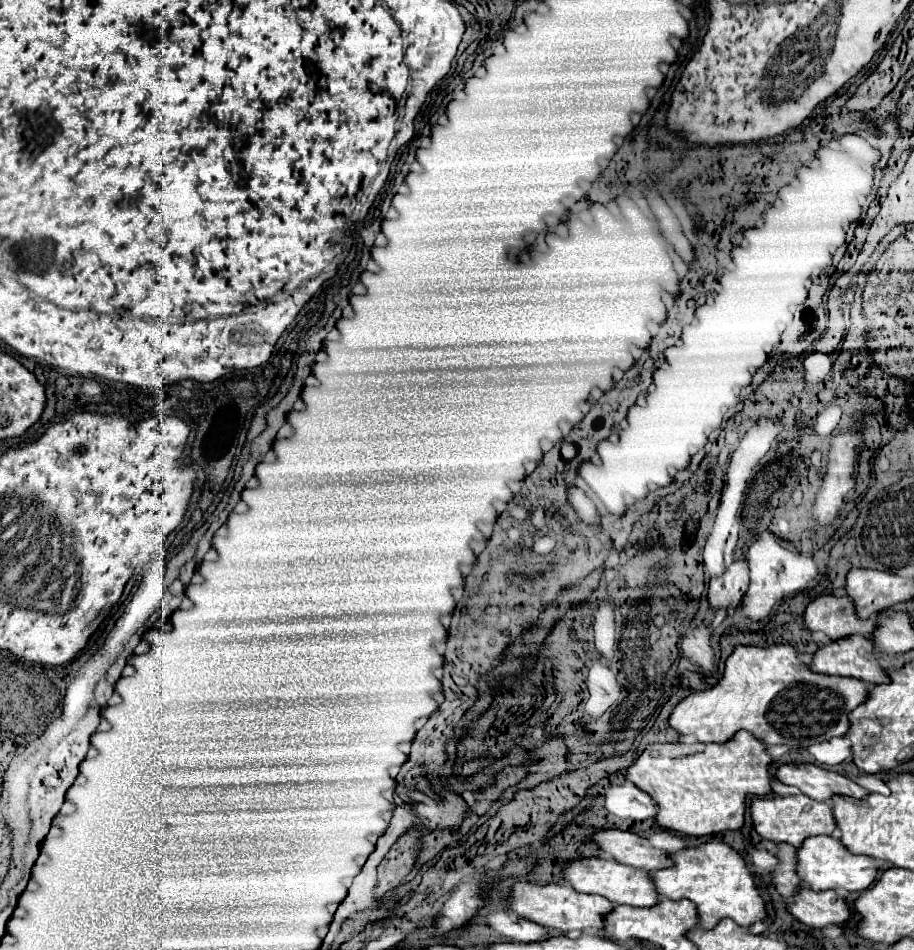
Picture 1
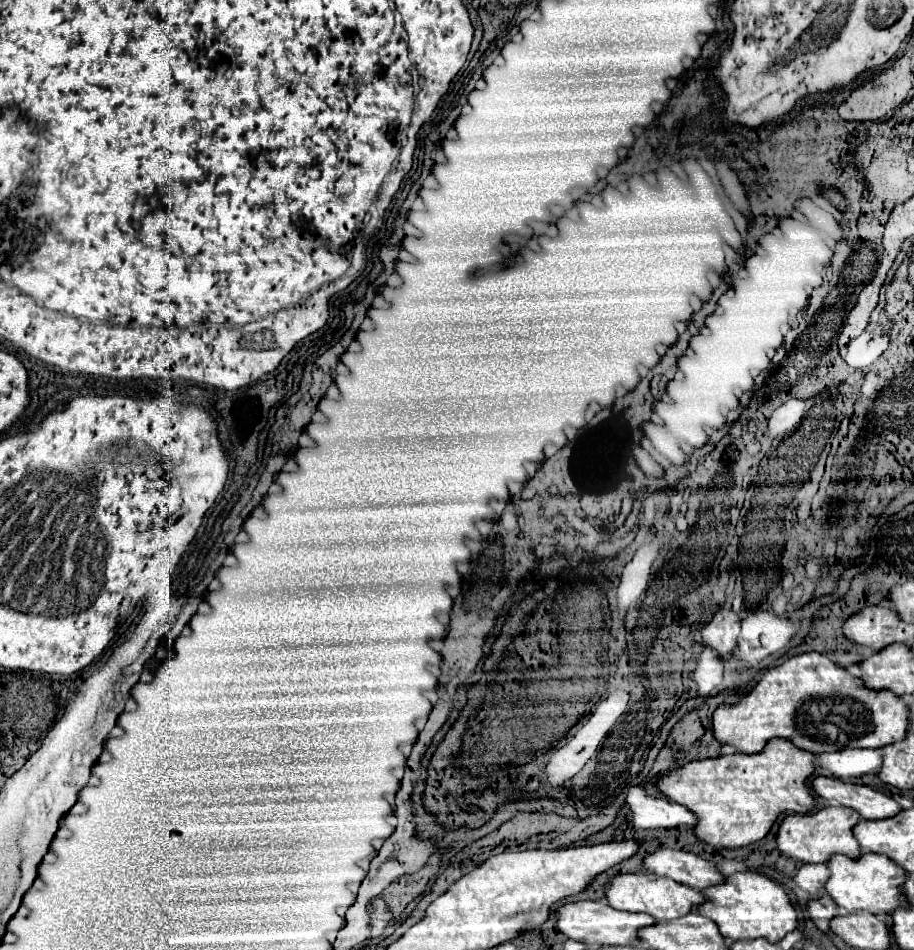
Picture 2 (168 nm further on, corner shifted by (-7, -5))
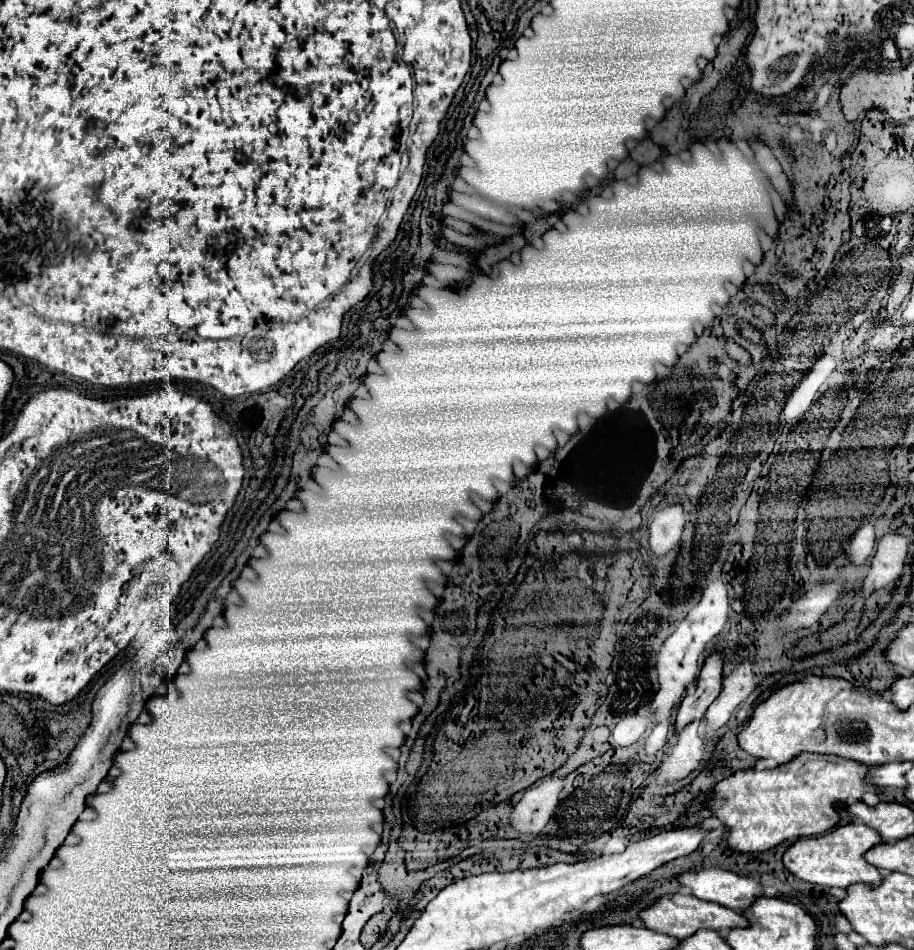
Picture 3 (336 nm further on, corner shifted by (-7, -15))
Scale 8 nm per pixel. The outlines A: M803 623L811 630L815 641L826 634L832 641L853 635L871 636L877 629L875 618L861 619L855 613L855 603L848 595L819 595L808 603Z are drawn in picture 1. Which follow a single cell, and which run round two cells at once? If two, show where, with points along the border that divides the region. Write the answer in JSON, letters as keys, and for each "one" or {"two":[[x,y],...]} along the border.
{"A":"one"}

